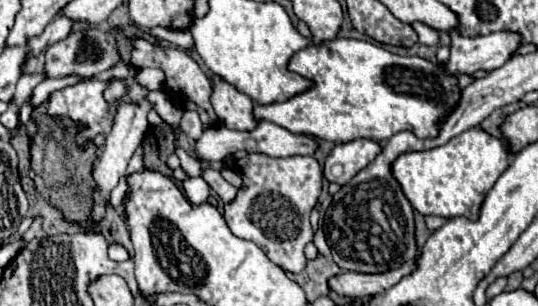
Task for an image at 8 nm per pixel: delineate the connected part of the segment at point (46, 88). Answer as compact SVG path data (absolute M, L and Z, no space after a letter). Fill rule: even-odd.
M68 76L63 78L46 79L41 84L34 88L31 93L30 104L33 107L38 107L46 99L49 98L50 94L56 90L63 89L67 86L76 84L77 82L87 78L80 76Z

